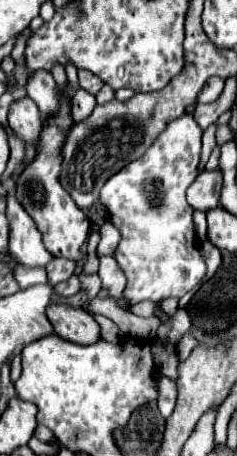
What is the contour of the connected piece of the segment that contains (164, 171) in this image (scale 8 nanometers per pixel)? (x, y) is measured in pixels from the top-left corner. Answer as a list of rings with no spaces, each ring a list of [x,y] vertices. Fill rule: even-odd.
[[[191,114],[175,118],[175,122],[171,122],[167,130],[163,130],[163,134],[159,134],[159,138],[151,144],[143,158],[127,164],[119,174],[111,176],[101,190],[101,204],[107,210],[111,224],[117,226],[117,230],[121,232],[121,240],[113,256],[119,268],[125,272],[127,286],[123,290],[123,296],[131,306],[143,300],[151,300],[157,304],[159,300],[169,296],[181,298],[205,278],[207,264],[197,246],[197,236],[193,228],[193,208],[185,200],[185,190],[199,174],[201,136],[203,130]]]

